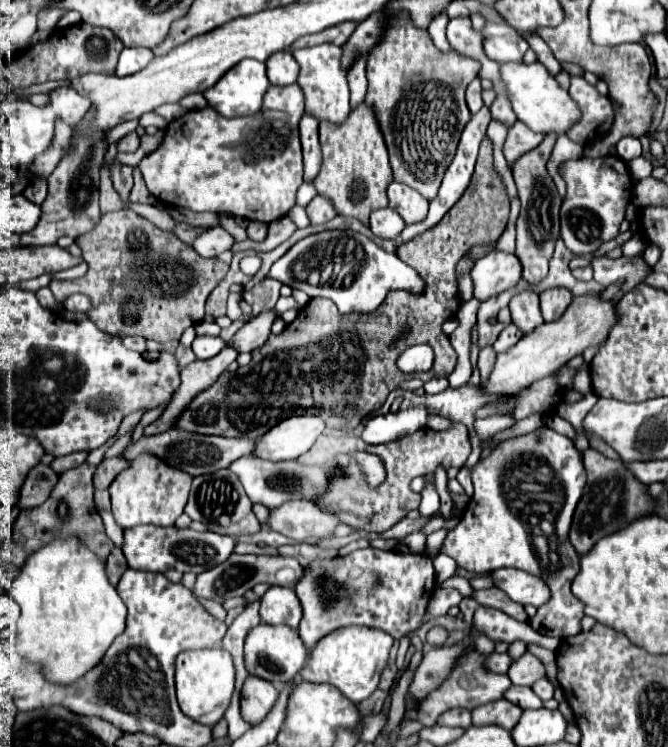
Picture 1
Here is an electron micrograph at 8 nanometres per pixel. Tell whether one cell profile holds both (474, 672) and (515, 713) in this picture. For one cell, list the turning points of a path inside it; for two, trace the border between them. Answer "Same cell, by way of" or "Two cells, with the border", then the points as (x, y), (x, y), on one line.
Two cells, with the border (472, 711), (475, 710), (475, 708), (482, 706), (483, 704), (488, 704), (489, 702), (496, 702), (497, 700), (504, 699)

